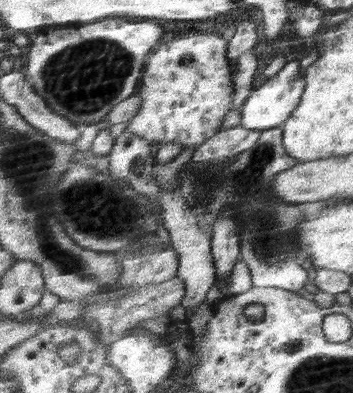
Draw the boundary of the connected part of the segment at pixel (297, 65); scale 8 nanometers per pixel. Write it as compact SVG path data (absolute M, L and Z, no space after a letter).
M290 61L261 87L252 90L242 106L242 124L250 130L266 130L284 125L296 112L307 89L307 75L301 61Z

